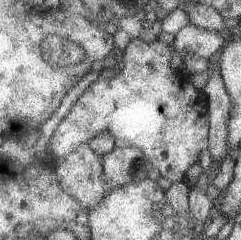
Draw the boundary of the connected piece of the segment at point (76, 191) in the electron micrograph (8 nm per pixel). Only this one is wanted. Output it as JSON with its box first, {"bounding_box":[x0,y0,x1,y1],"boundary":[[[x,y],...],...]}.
{"bounding_box":[55,143,109,208],"boundary":[[[84,143],[75,153],[55,163],[62,188],[84,208],[98,205],[109,193],[105,180],[105,161],[91,143]]]}

